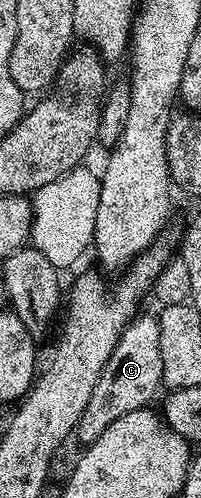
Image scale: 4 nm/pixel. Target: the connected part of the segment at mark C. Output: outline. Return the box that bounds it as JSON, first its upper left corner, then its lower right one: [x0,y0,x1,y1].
[77,312,163,446]

